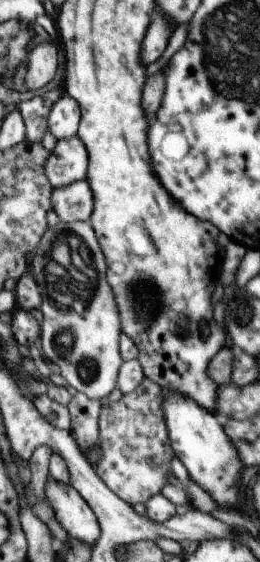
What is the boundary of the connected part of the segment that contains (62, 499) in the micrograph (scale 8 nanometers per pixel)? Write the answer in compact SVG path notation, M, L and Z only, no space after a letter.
M49 478L44 490L46 502L52 506L58 522L60 522L67 534L70 534L76 540L80 540L80 542L84 542L84 544L95 544L101 535L98 519L86 500L78 494L76 488L71 484L62 484L62 482L56 482L54 478Z

